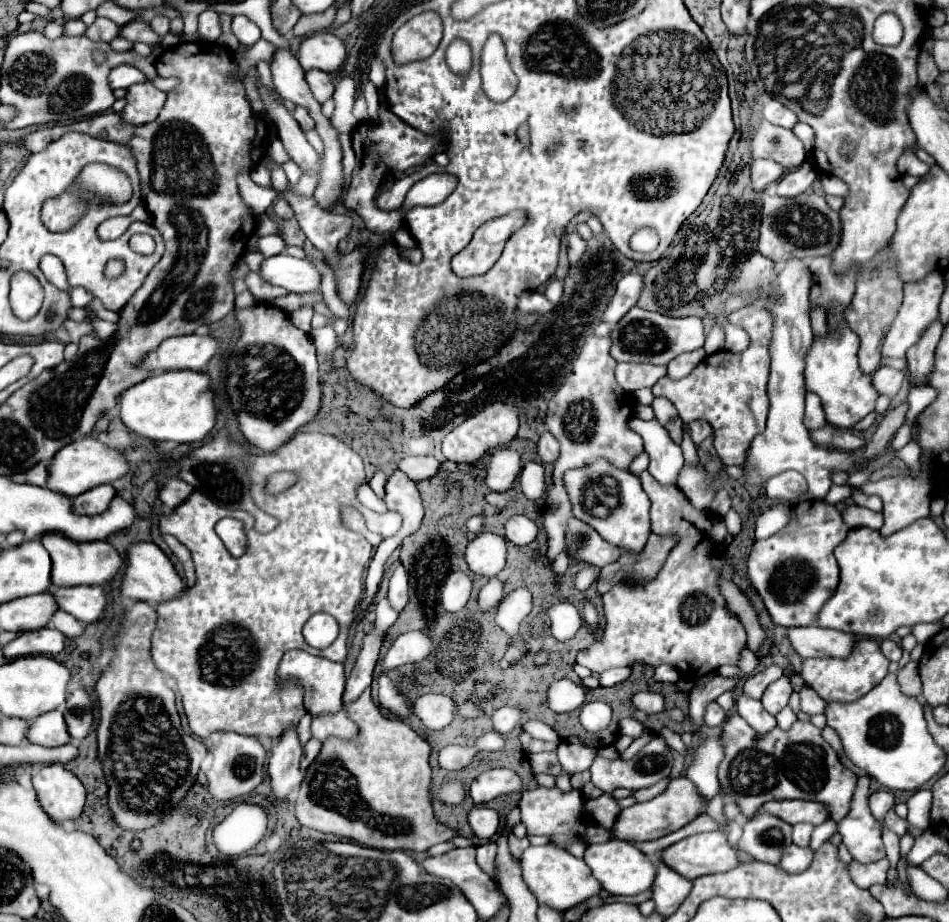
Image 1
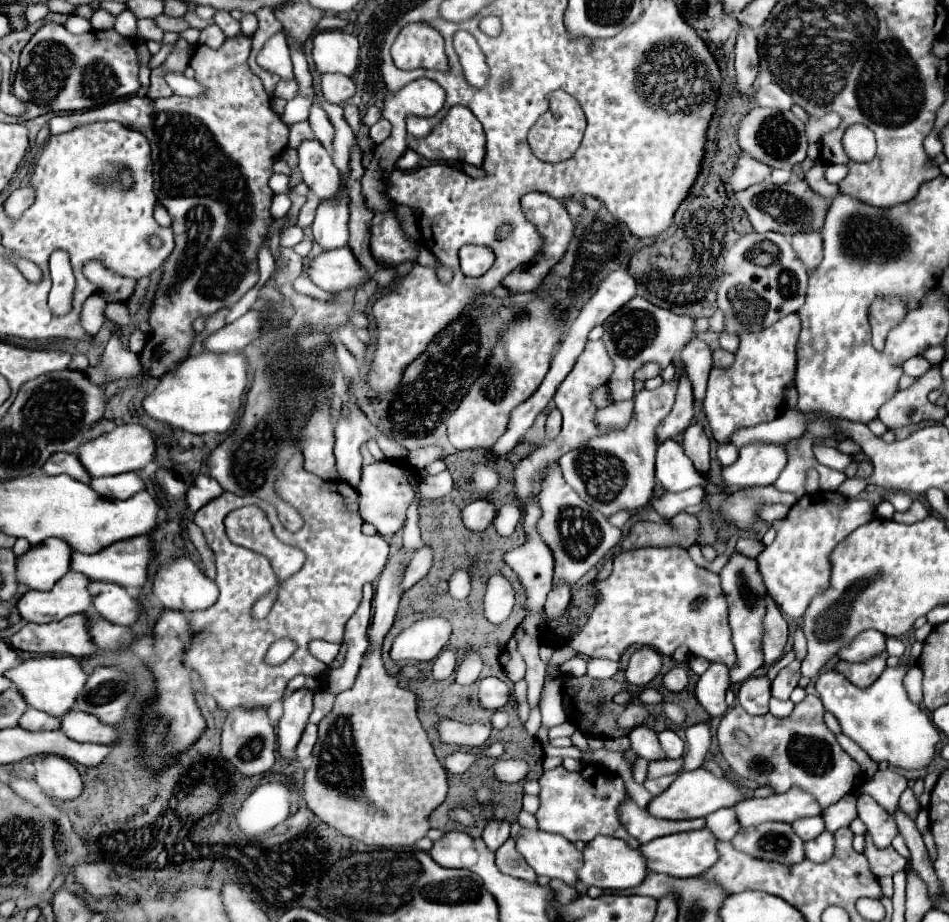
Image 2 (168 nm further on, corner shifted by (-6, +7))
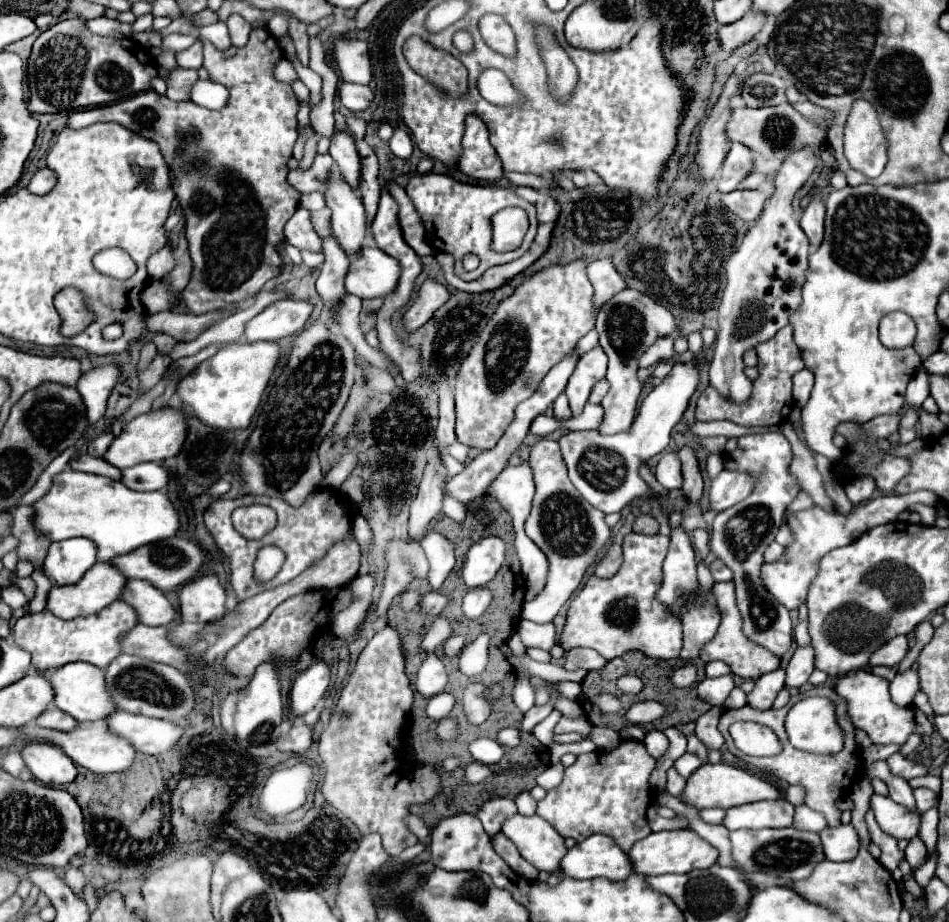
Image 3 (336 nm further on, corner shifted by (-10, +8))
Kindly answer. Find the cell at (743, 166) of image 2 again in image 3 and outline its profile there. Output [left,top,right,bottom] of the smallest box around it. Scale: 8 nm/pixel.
[717,142,755,192]

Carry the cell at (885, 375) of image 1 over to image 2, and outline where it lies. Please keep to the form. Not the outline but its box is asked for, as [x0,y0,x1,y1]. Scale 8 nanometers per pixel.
[903,355,931,377]

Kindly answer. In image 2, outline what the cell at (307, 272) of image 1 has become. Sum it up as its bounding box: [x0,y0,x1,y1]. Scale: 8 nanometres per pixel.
[309,247,369,291]

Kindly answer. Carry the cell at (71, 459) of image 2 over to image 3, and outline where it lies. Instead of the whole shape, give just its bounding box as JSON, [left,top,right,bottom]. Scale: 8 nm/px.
[69,454,121,480]

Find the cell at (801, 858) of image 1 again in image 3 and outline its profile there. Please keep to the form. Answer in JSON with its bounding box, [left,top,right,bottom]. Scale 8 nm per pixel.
[821,824,859,862]

